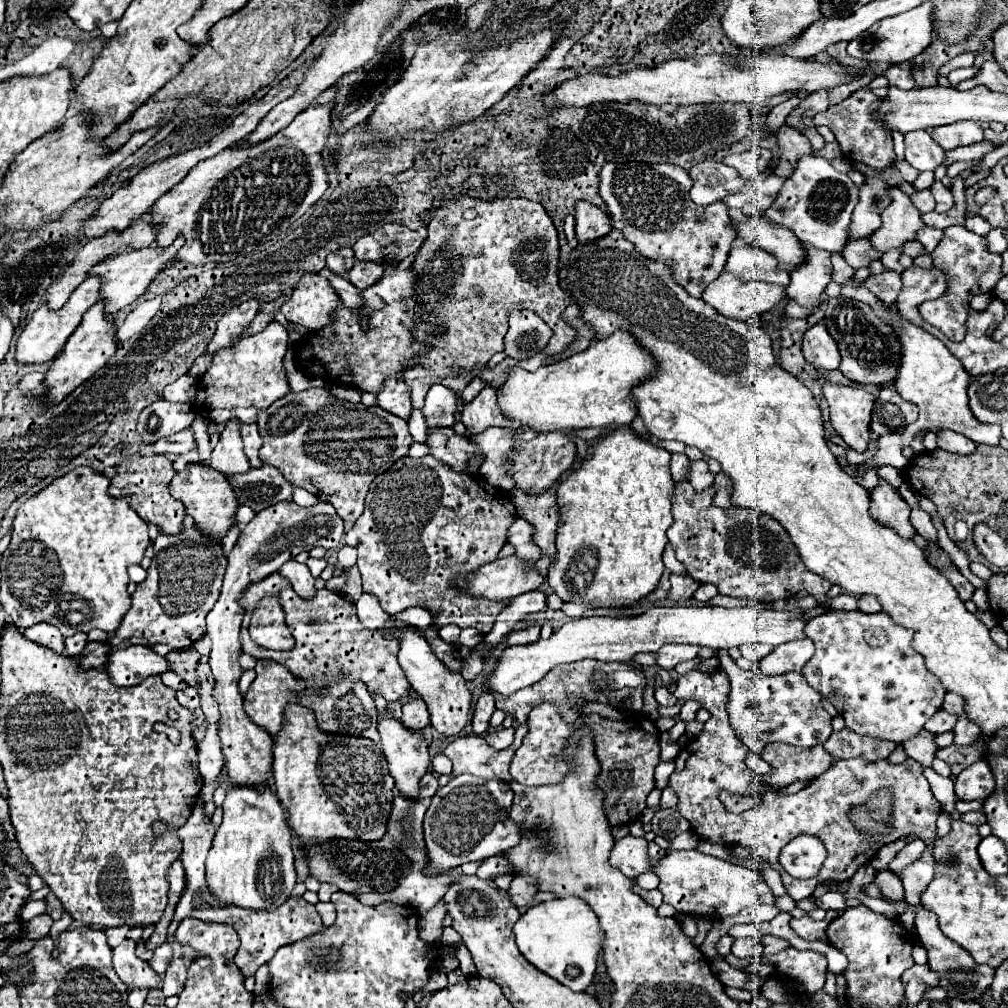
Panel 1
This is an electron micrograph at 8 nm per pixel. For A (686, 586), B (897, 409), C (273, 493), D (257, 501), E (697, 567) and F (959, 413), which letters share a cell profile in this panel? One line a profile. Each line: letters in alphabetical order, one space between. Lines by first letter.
A
B
C D
E
F

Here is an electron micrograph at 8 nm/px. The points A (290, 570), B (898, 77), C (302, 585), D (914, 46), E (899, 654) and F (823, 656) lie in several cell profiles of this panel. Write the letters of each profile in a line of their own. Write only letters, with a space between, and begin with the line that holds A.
A C
B
D
E F

